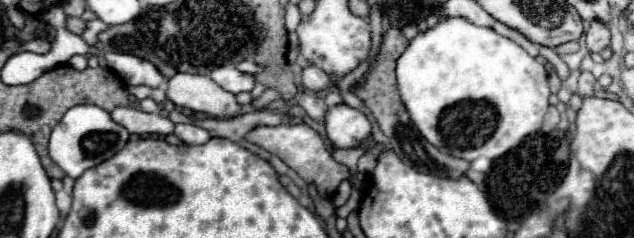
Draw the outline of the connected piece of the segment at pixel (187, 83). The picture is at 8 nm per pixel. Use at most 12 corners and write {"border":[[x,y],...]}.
{"border":[[174,74],[166,96],[176,106],[212,118],[240,110],[234,94],[212,78]]}

